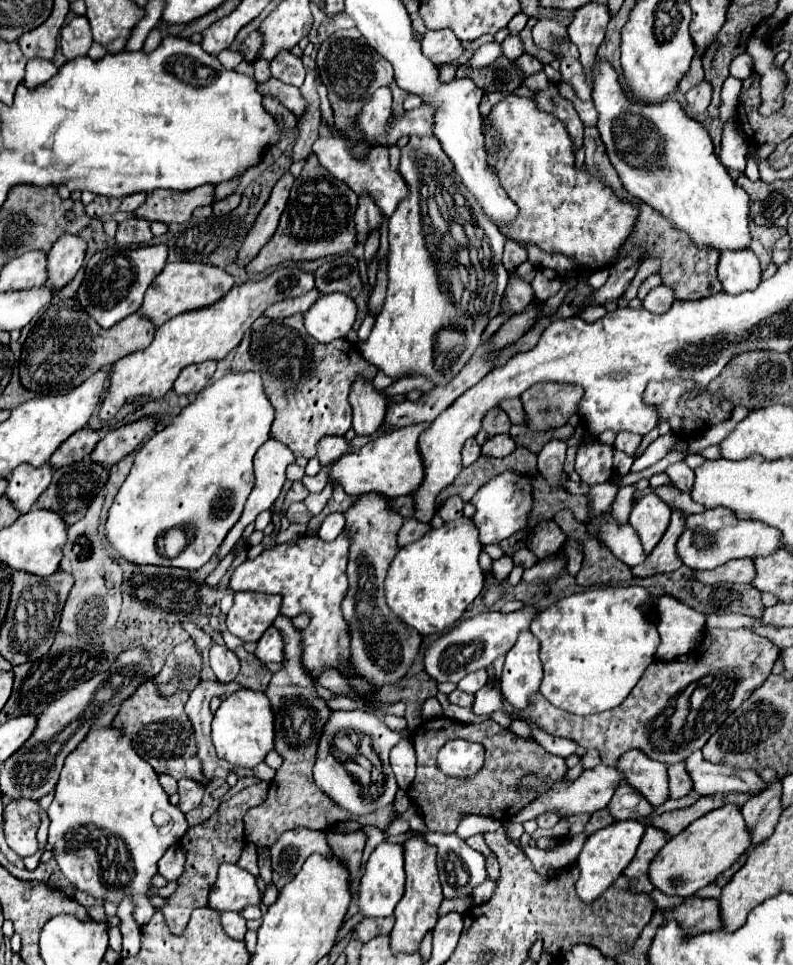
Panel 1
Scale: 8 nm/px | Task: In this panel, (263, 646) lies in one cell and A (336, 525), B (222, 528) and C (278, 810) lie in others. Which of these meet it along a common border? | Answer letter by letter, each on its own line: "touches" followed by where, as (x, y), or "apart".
A: apart
B: apart
C: touches (283, 641)

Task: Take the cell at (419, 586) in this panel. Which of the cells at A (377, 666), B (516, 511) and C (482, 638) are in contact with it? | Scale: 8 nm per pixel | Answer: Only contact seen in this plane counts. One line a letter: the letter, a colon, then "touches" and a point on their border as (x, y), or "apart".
A: touches (388, 605)
B: touches (477, 532)
C: touches (444, 631)

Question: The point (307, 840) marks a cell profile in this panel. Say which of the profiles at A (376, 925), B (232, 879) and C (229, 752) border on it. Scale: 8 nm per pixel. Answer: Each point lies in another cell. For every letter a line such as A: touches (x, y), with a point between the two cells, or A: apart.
A: apart
B: apart
C: apart

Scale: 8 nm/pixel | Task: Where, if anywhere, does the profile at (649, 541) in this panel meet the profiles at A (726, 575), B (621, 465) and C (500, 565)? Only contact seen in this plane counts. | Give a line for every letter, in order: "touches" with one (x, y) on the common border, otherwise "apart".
A: apart
B: apart
C: apart

